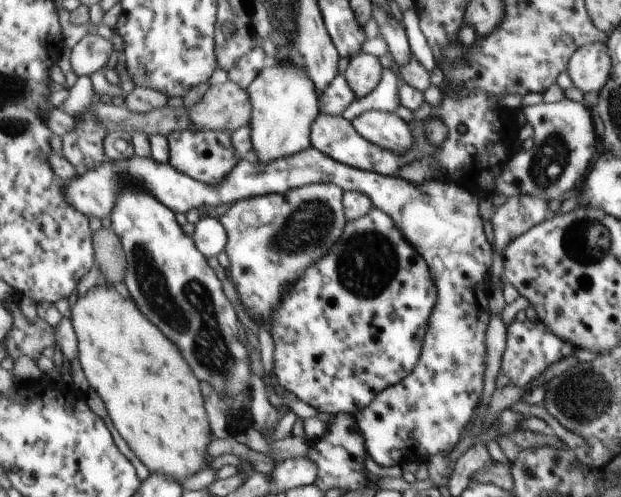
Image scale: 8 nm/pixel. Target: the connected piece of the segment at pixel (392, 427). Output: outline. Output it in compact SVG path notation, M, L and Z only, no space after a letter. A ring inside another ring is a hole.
M310 145L310 147L303 149L301 152L295 153L293 156L280 158L280 159L277 159L274 161L269 161L268 163L260 162L260 161L250 162L247 160L242 160L241 163L238 164L237 167L234 168L233 171L228 176L226 176L226 179L220 185L217 185L216 187L202 183L201 181L198 181L196 178L190 177L189 174L182 173L181 170L177 170L172 164L158 163L153 158L153 156L150 156L149 158L143 158L143 157L136 155L134 157L131 157L130 159L118 160L118 161L112 161L112 160L108 159L104 163L102 163L100 166L94 167L94 169L88 169L88 171L86 171L86 173L84 173L84 175L79 175L79 177L76 178L75 180L66 180L65 185L64 185L65 194L66 194L67 200L76 209L79 209L79 212L82 212L82 213L85 213L88 215L93 215L94 217L98 217L99 219L106 219L106 217L111 217L112 212L114 211L114 206L115 206L116 200L117 200L117 193L123 188L123 183L126 180L142 180L143 184L156 197L158 197L158 199L160 201L162 201L163 204L166 204L170 209L173 209L174 213L183 213L183 214L188 213L188 211L190 211L190 209L196 209L196 207L200 207L200 205L207 205L207 206L213 205L215 208L219 207L219 205L230 206L231 204L235 204L237 201L240 201L240 200L243 200L246 198L253 198L253 197L263 196L266 194L288 193L291 189L299 188L299 187L302 187L303 185L315 184L316 182L321 183L321 184L334 184L334 185L340 186L343 190L346 190L347 192L357 191L358 193L363 193L366 197L368 197L368 199L371 201L371 204L373 205L373 207L376 209L382 210L382 213L385 213L386 215L388 215L388 217L390 217L390 219L392 220L392 223L396 226L396 229L402 234L402 237L413 247L413 250L418 255L421 255L424 258L426 265L427 265L427 268L428 268L428 273L430 274L430 277L433 279L436 297L434 300L434 305L432 306L432 309L430 310L430 317L428 317L428 325L426 325L426 329L425 329L425 332L423 335L423 340L422 340L422 351L421 351L420 359L418 359L418 361L416 363L416 367L414 367L413 371L410 372L410 375L404 377L404 379L402 381L399 381L396 385L393 385L392 387L389 386L388 388L384 389L384 391L377 393L376 399L374 399L372 401L372 403L370 403L368 405L368 407L362 408L360 411L355 413L354 419L356 419L357 429L363 435L364 445L366 448L367 456L370 457L370 459L372 459L374 461L374 463L377 463L378 465L380 465L380 467L390 467L390 469L394 469L394 465L398 465L398 466L406 465L406 461L410 462L412 460L416 460L416 461L424 462L424 459L428 459L428 457L434 457L434 455L438 455L438 457L442 457L443 455L450 453L452 451L452 449L454 449L454 446L460 441L461 436L463 435L463 432L465 431L465 427L469 423L471 416L475 413L475 410L477 409L477 405L479 404L479 399L480 399L481 391L482 391L482 373L484 373L484 370L485 370L485 331L486 331L486 328L488 325L488 313L490 313L490 311L488 311L488 305L486 305L486 299L488 299L488 291L490 291L490 283L488 283L488 271L486 271L486 269L488 269L488 267L490 267L490 259L492 259L492 251L488 251L488 243L486 243L486 237L484 237L484 233L482 233L482 221L480 221L480 217L478 217L478 207L476 207L476 199L474 199L474 197L472 197L472 195L470 195L470 193L468 193L468 191L466 191L466 187L458 186L458 185L451 185L451 184L447 184L446 182L432 181L432 180L428 180L427 182L424 182L424 183L421 183L420 185L418 185L418 184L415 184L414 182L406 181L405 179L402 179L400 176L396 176L396 177L383 176L382 174L377 174L374 172L367 172L366 170L351 168L349 165L334 161L333 158L331 158L330 156L327 156L326 154L323 154L320 150L314 149L312 147L312 145ZM480 287L482 287L482 293L484 293L484 297L486 297L486 299L484 299L484 301L482 301L482 319L480 319L480 309L478 309L478 299L476 299L476 293L478 293L478 289L480 289Z

